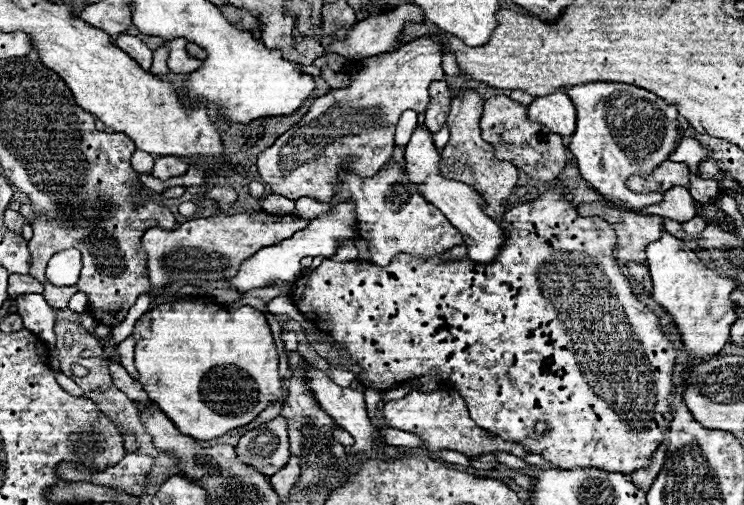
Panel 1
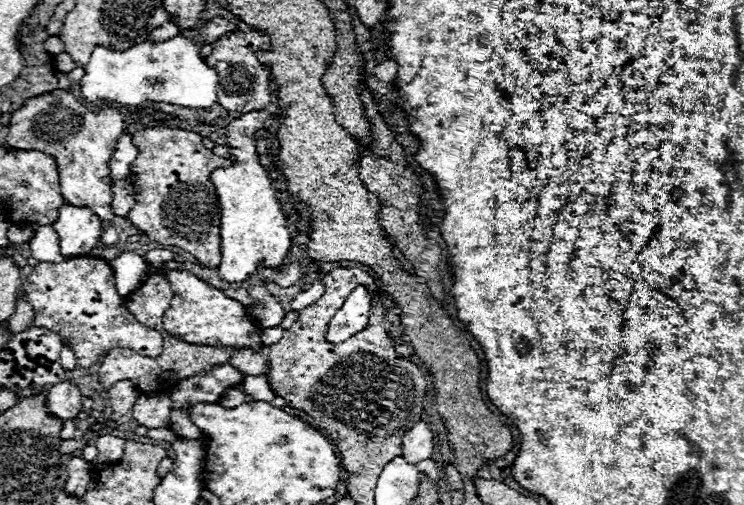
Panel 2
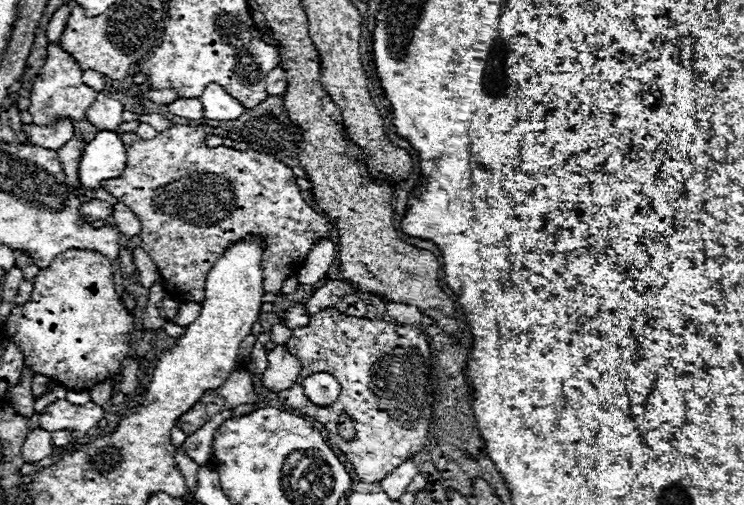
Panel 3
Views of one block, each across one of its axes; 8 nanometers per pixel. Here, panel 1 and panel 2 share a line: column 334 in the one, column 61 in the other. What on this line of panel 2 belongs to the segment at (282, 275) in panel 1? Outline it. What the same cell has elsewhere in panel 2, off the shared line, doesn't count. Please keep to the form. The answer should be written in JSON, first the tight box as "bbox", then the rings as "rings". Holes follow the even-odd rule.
{"bbox":[54,204,102,256],"rings":[[[64,204],[54,230],[60,238],[62,256],[86,256],[100,242],[102,220],[88,206]]]}

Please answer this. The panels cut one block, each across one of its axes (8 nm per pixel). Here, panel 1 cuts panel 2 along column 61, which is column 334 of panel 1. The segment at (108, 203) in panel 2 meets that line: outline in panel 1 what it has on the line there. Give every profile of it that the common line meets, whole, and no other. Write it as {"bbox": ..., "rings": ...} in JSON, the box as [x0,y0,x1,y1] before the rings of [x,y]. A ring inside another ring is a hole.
{"bbox":[258,36,442,202],"rings":[[[422,36],[412,42],[402,44],[396,50],[384,52],[380,56],[372,56],[364,60],[364,68],[360,68],[358,76],[350,82],[348,88],[330,90],[328,94],[314,100],[314,104],[308,108],[308,114],[294,124],[290,130],[286,130],[270,148],[266,148],[258,156],[258,172],[264,178],[266,184],[270,184],[274,194],[280,194],[290,200],[298,200],[302,196],[310,196],[318,202],[328,202],[334,196],[334,190],[338,186],[338,172],[340,164],[348,156],[356,156],[356,160],[350,162],[350,170],[360,176],[372,176],[376,174],[390,158],[394,150],[394,130],[398,124],[398,118],[404,110],[416,110],[424,112],[428,106],[428,86],[432,80],[442,80],[442,38],[440,36]]]}

